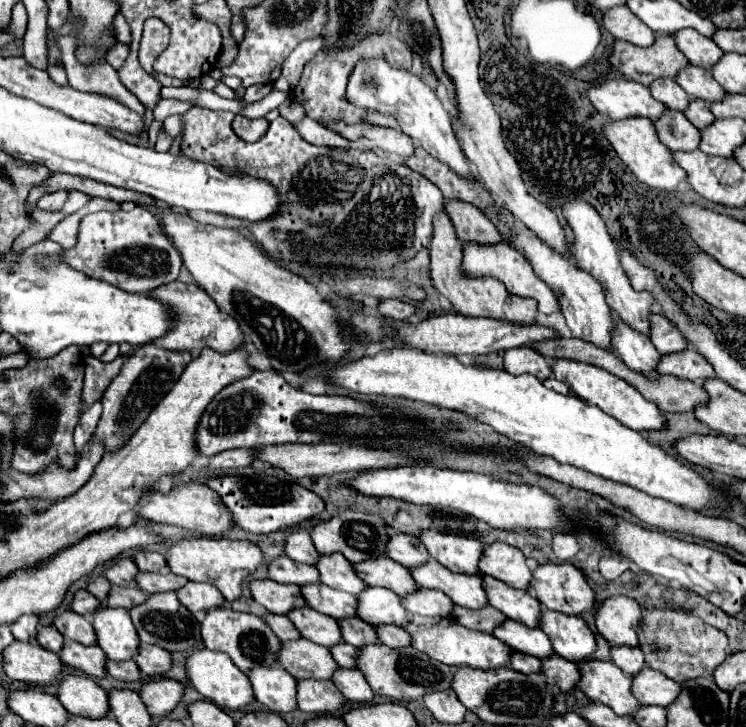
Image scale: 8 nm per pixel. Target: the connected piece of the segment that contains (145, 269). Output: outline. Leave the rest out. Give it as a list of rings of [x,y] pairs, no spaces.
[[[146,207],[132,211],[100,211],[80,221],[78,241],[72,249],[62,251],[64,261],[92,279],[106,281],[124,291],[152,291],[176,281],[182,261],[172,243],[160,233],[156,217]]]

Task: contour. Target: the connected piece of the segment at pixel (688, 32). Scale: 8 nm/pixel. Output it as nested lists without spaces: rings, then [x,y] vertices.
[[[680,29],[678,33],[672,33],[672,37],[676,41],[676,47],[692,65],[710,69],[724,55],[722,49],[710,37],[704,37],[694,29]]]

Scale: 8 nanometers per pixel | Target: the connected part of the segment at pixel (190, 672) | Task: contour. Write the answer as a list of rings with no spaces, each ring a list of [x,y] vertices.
[[[198,649],[192,655],[186,657],[186,675],[190,685],[204,695],[208,701],[216,703],[218,707],[228,707],[228,709],[244,709],[248,703],[254,701],[254,693],[252,693],[252,685],[248,681],[248,677],[236,669],[236,665],[232,665],[230,657],[220,653],[220,651],[210,651],[210,649]]]

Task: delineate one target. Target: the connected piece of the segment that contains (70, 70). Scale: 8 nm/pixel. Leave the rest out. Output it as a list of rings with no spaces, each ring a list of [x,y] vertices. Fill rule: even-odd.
[[[72,35],[60,37],[58,39],[58,47],[62,51],[62,63],[66,67],[66,75],[68,75],[68,83],[74,89],[84,89],[88,93],[104,93],[106,97],[112,97],[116,101],[120,101],[122,105],[128,105],[130,109],[136,109],[136,113],[144,115],[146,107],[138,101],[138,97],[134,97],[120,81],[118,73],[106,63],[100,61],[96,67],[84,67],[76,61],[74,51],[76,51],[76,41]]]

